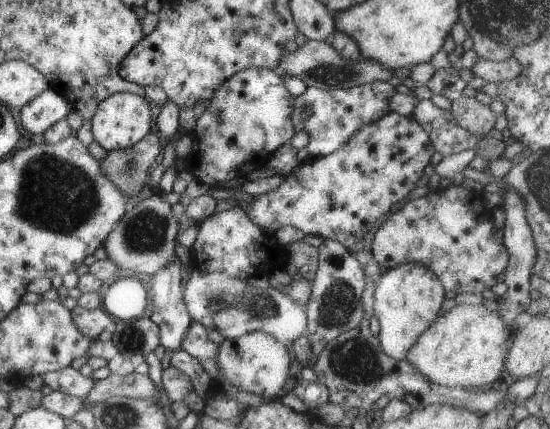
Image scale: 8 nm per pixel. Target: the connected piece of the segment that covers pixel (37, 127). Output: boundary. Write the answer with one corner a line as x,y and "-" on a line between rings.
47,88
20,108
19,122
29,134
42,133
71,109
70,102
62,94

